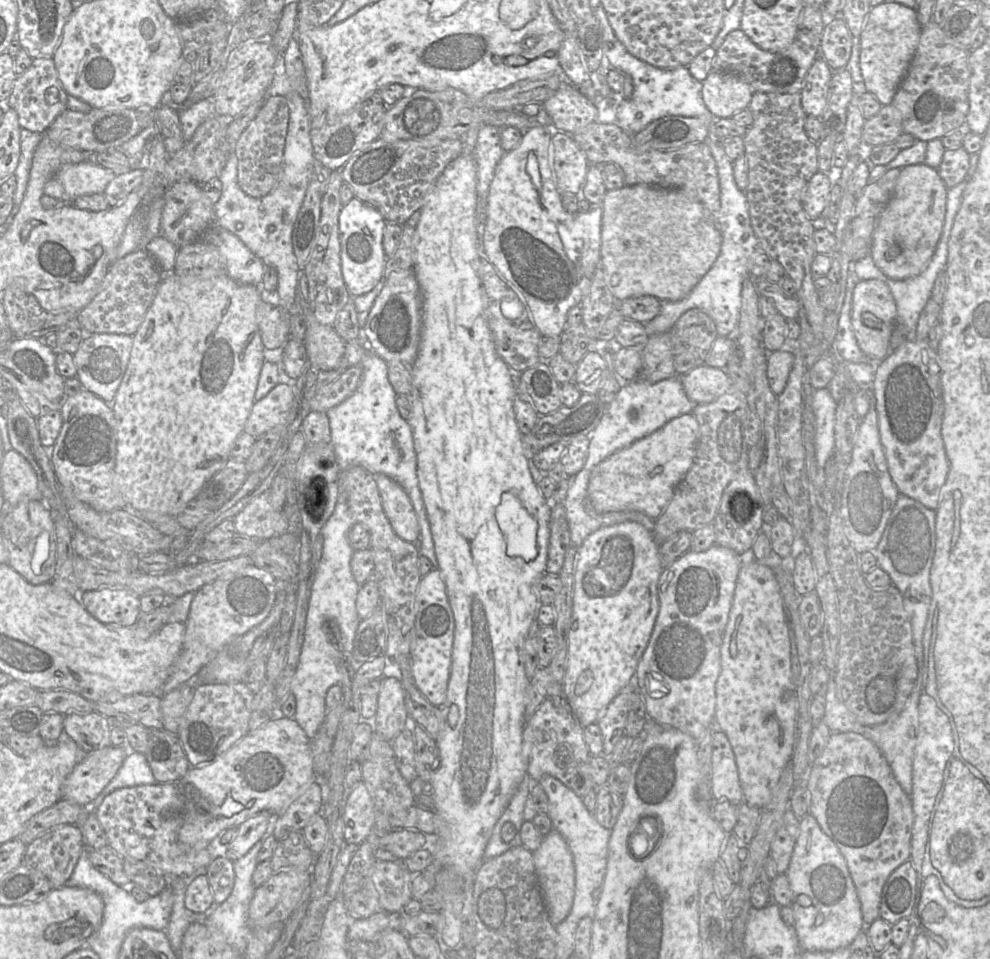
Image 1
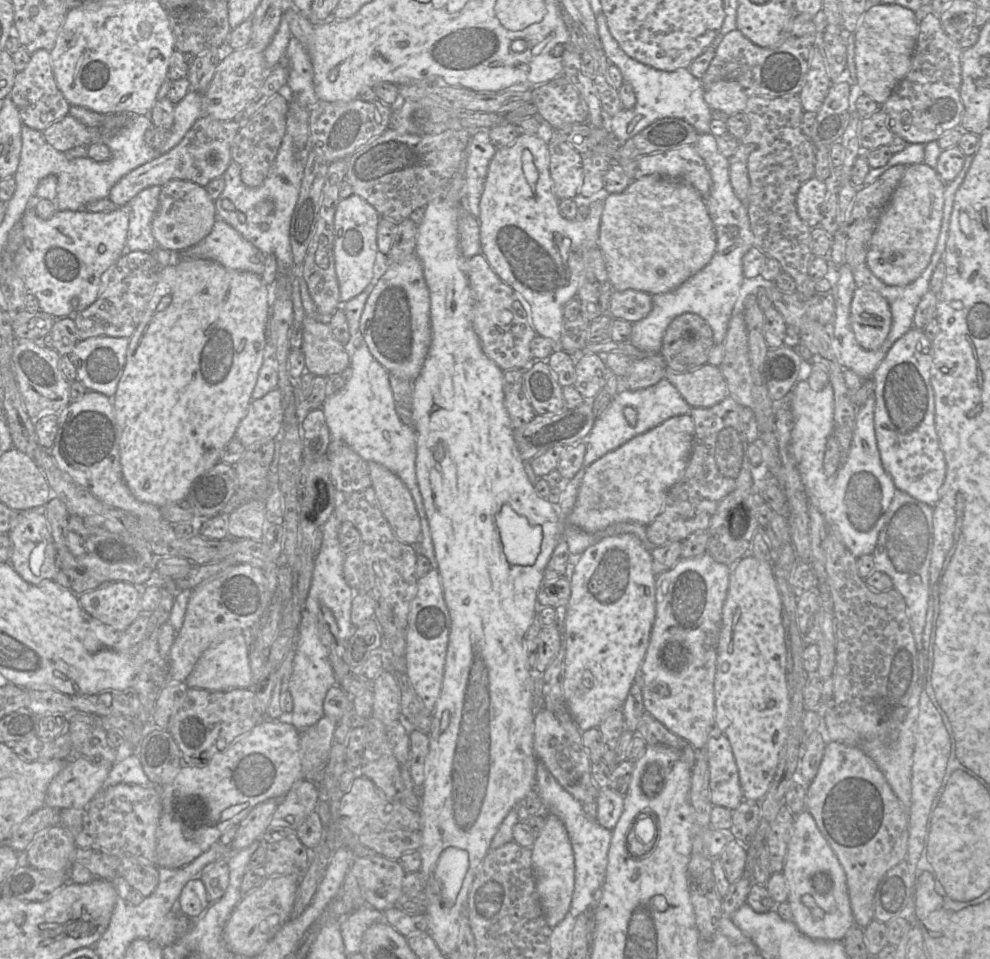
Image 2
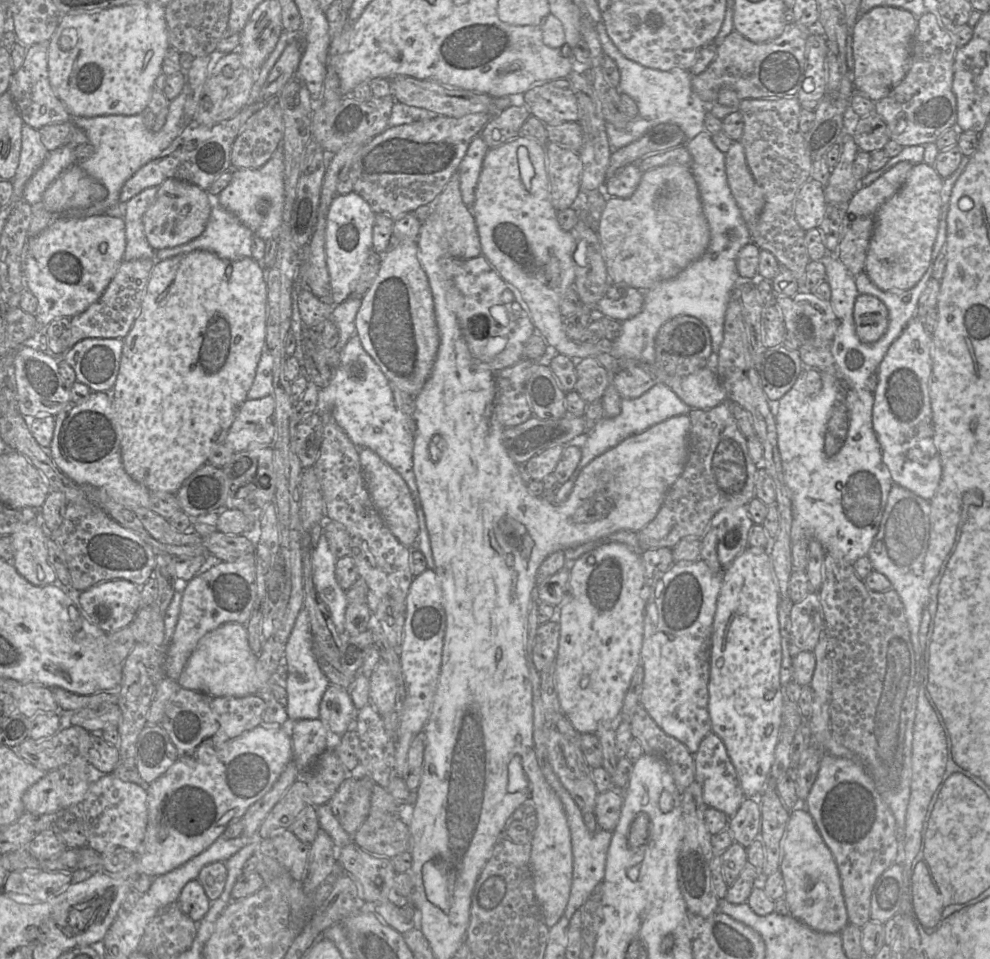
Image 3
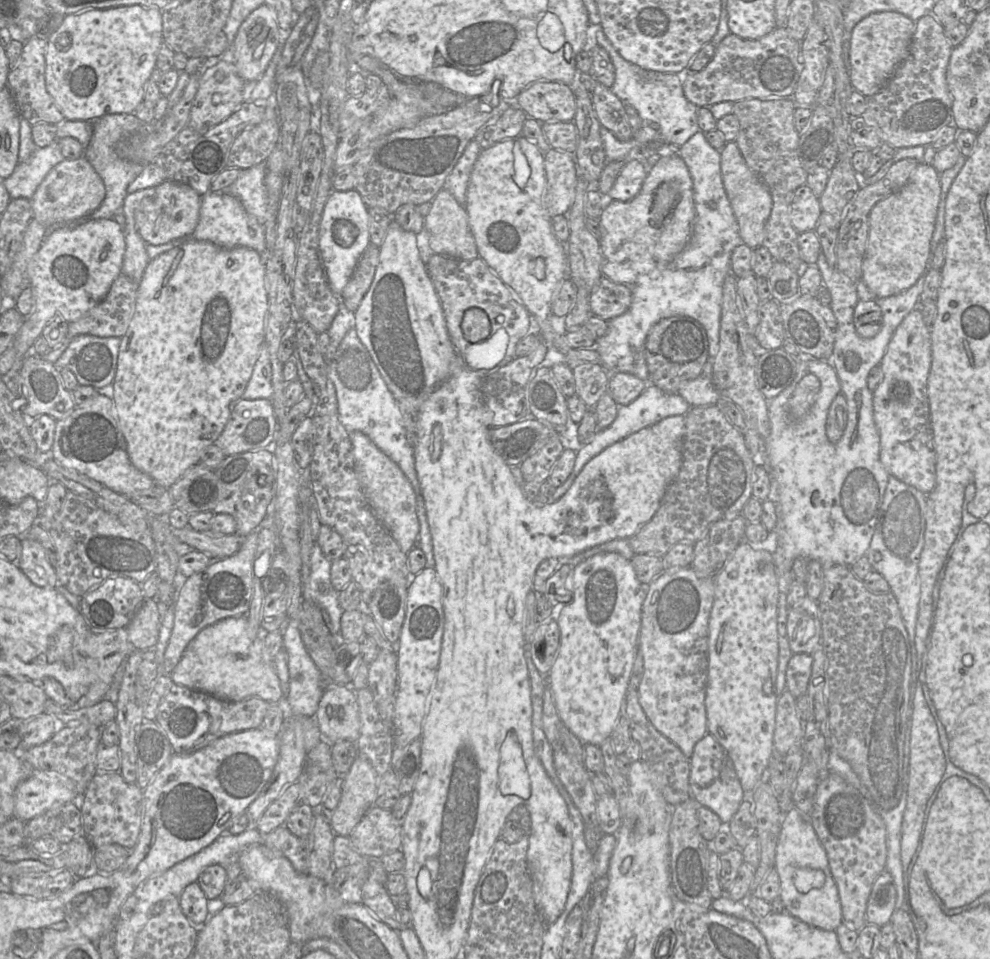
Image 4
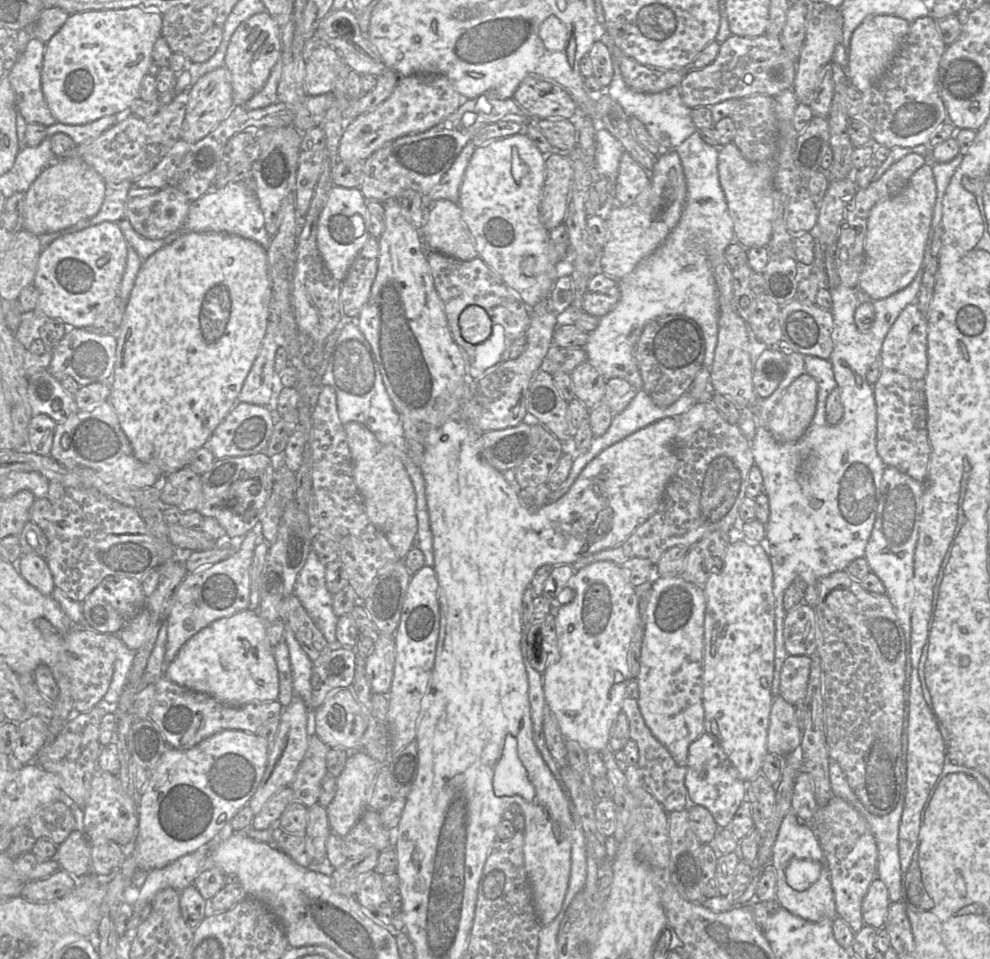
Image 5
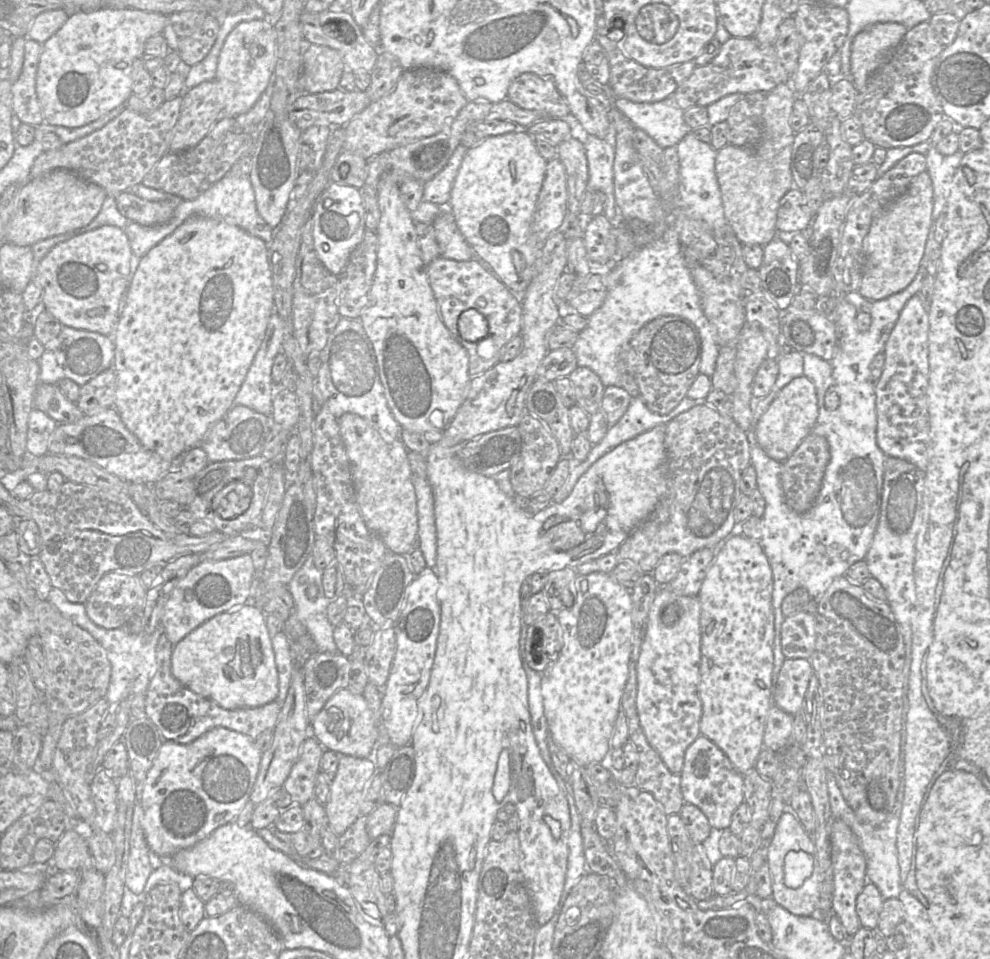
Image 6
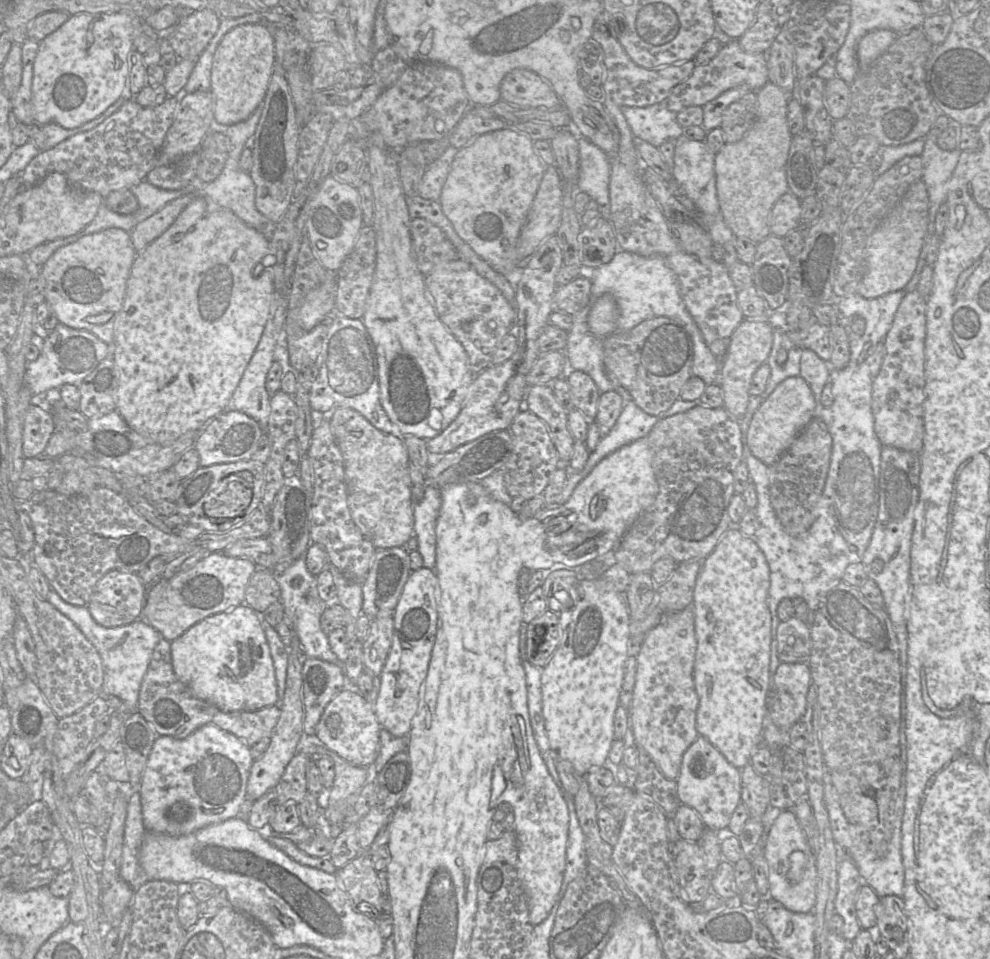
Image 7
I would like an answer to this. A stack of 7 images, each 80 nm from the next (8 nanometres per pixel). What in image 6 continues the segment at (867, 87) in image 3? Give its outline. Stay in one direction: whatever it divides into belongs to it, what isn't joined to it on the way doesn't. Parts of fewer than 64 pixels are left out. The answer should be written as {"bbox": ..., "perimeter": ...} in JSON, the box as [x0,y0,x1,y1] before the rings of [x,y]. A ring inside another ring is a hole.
{"bbox":[850,22,907,91],"perimeter":[[[896,22],[876,23],[855,36],[851,46],[850,79],[857,91],[886,62],[907,30]]]}

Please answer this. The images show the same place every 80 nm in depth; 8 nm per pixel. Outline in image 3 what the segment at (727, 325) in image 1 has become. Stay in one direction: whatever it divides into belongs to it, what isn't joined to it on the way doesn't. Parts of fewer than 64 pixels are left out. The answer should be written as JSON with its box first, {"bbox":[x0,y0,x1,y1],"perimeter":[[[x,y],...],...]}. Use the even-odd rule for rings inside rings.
{"bbox":[610,131,752,364],"perimeter":[[[702,131],[693,139],[688,140],[685,146],[691,155],[690,170],[700,193],[703,211],[709,225],[710,241],[704,254],[690,263],[676,277],[659,282],[647,291],[641,291],[644,292],[642,310],[633,318],[621,322],[620,335],[612,342],[610,354],[618,359],[619,363],[646,362],[654,364],[656,335],[667,321],[677,316],[695,317],[708,328],[711,336],[712,352],[718,352],[723,341],[727,306],[736,292],[736,286],[740,279],[736,266],[737,255],[743,246],[752,242],[751,234],[728,185],[725,154],[714,145],[711,134]]]}

